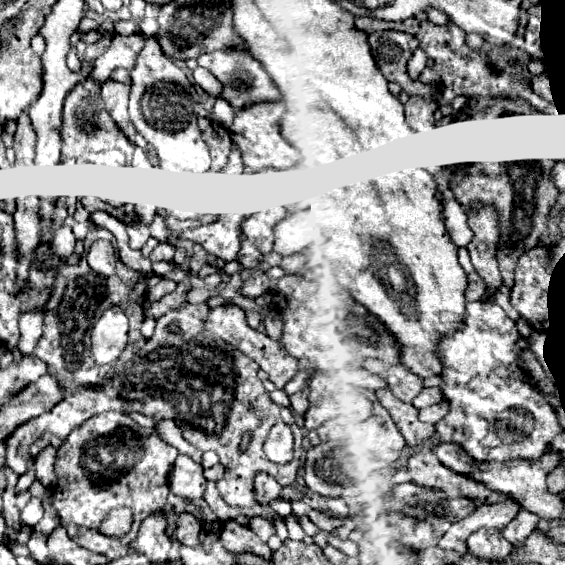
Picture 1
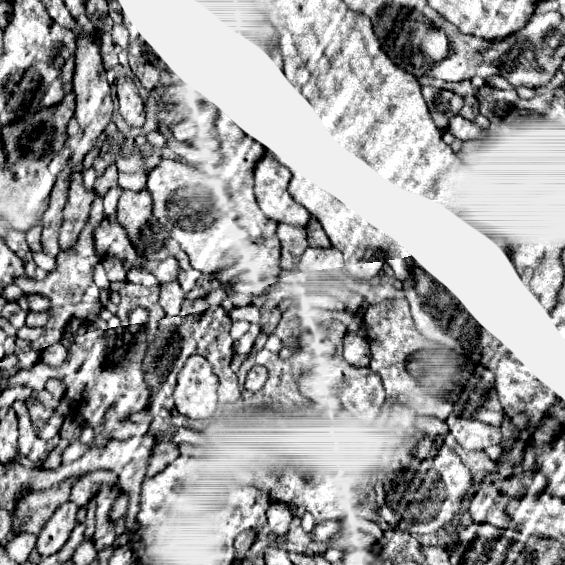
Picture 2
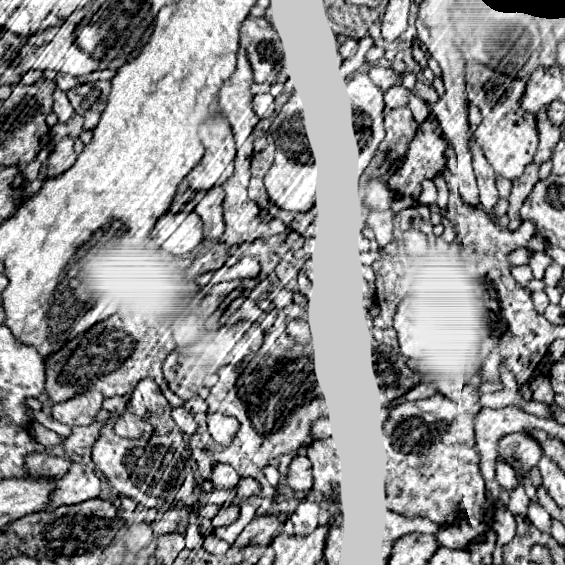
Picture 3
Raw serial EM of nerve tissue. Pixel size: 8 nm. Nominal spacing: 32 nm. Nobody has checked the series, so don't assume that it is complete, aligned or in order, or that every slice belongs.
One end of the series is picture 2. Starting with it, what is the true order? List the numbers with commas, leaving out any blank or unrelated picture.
2, 3, 1

